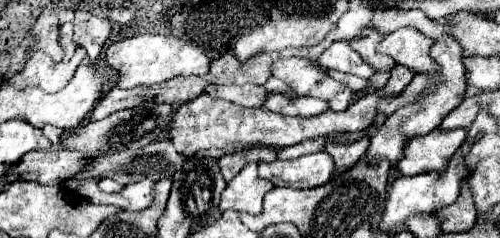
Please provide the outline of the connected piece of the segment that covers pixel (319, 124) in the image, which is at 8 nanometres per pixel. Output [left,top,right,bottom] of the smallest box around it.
[170,66,414,156]

